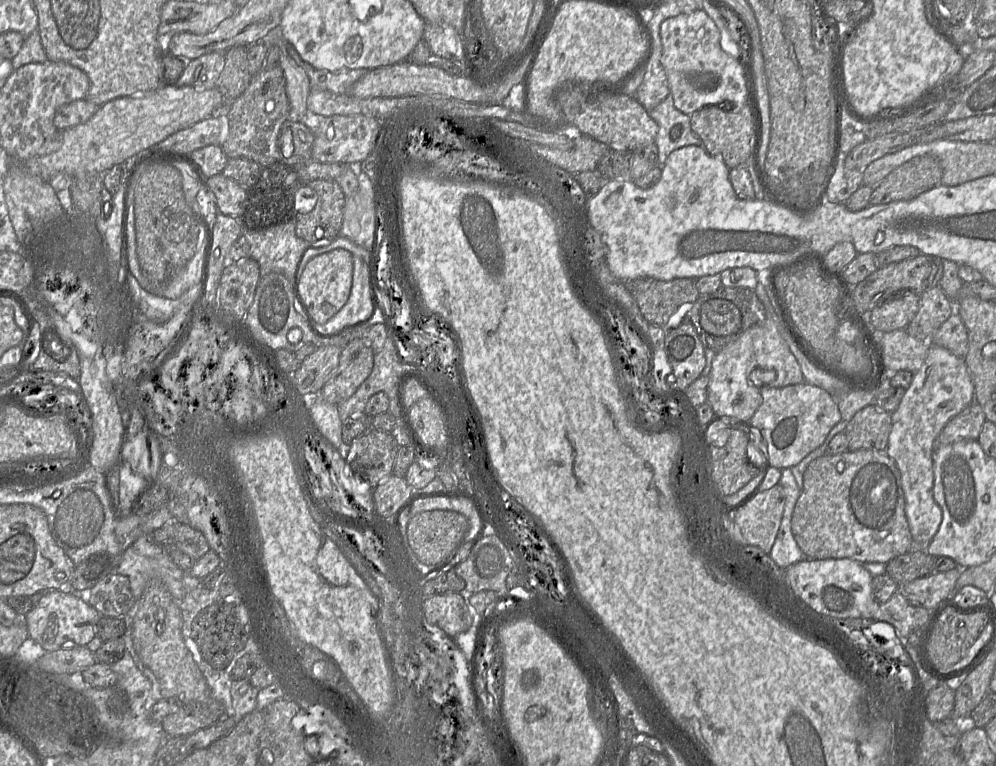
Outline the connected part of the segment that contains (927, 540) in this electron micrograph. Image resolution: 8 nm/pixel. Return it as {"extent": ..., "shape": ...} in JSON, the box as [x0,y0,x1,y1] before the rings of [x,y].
{"extent":[886,343,974,550],"shape":[[[931,343],[922,367],[914,373],[913,380],[906,389],[898,408],[891,413],[892,427],[886,453],[895,461],[901,474],[901,485],[905,497],[905,513],[914,549],[927,550],[942,521],[942,510],[933,496],[934,442],[947,422],[973,401],[974,385],[964,362],[964,357],[958,357],[949,350]]]}

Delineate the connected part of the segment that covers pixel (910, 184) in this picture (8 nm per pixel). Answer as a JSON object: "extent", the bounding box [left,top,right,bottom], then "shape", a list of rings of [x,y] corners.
{"extent":[869,154,943,205],"shape":[[[924,154],[914,157],[892,170],[873,187],[869,205],[912,200],[941,186],[942,175],[943,169],[937,155]]]}

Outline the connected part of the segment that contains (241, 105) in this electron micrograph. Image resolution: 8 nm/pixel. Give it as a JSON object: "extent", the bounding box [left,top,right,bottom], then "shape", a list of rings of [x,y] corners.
{"extent":[221,65,292,168],"shape":[[[279,65],[264,68],[254,75],[244,92],[228,103],[224,111],[229,120],[229,135],[221,148],[229,159],[246,158],[262,168],[278,161],[277,137],[283,123],[292,118],[285,76]]]}

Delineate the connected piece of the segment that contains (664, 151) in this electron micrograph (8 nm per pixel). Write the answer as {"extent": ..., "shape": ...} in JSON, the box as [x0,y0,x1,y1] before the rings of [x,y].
{"extent":[648,93,702,167],"shape":[[[671,93],[648,113],[658,125],[654,141],[658,148],[656,166],[663,167],[669,154],[676,149],[689,145],[702,146],[702,140],[691,128],[690,115],[674,106]]]}

